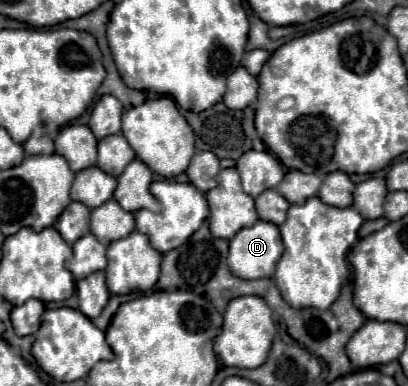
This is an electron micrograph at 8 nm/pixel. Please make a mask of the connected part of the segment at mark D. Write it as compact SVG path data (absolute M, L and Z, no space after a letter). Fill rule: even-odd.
M258 221L252 227L244 227L242 231L238 231L238 235L234 235L234 239L230 239L230 253L228 253L230 273L238 279L272 277L274 269L276 269L276 263L282 257L282 251L284 251L284 243L280 239L278 225Z

